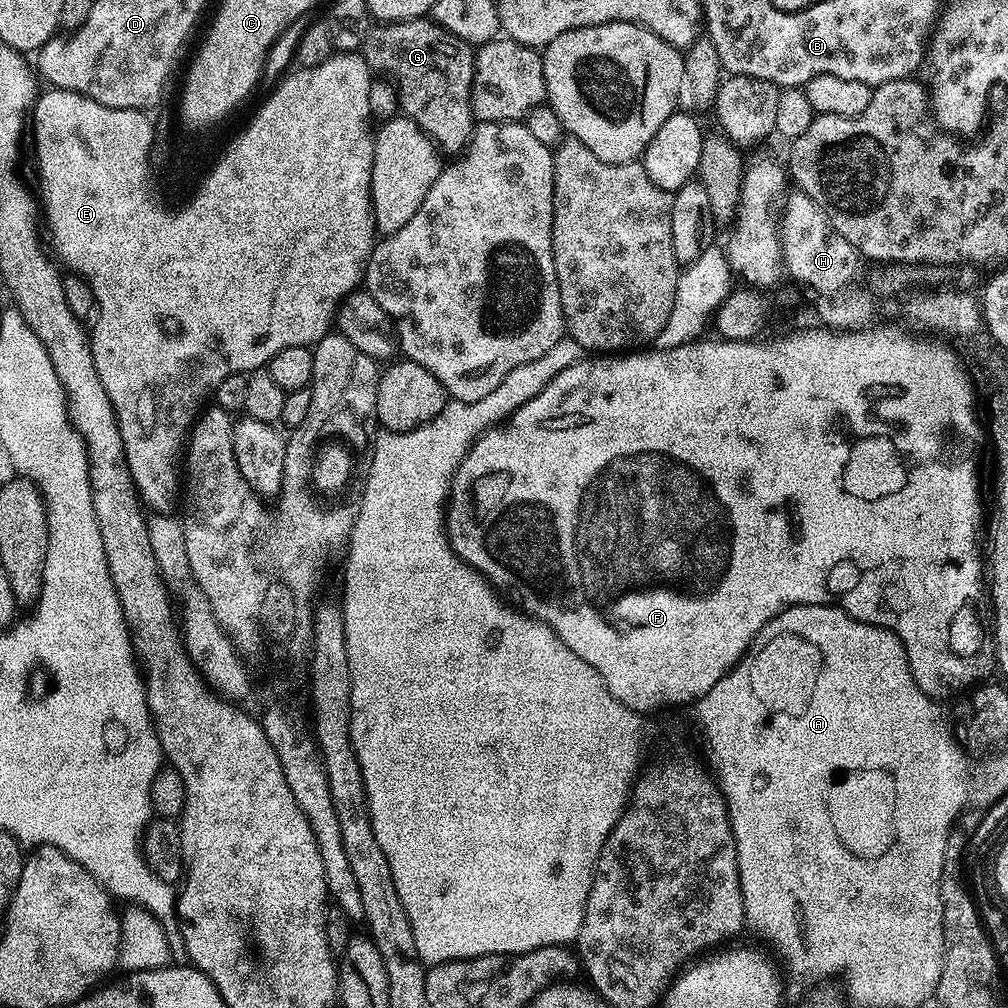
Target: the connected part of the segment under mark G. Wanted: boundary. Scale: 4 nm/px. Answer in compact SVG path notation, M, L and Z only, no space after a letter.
M417 18L380 22L369 27L362 55L373 73L391 77L399 91L399 111L409 116L435 141L437 148L451 154L463 149L474 127L471 91L473 45L462 42L462 38L450 34L450 30L431 18Z

